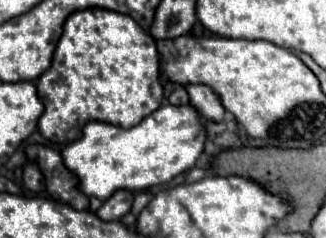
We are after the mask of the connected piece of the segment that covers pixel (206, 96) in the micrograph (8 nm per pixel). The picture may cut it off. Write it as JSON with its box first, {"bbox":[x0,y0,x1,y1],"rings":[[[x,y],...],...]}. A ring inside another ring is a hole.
{"bbox":[185,85,225,123],"rings":[[[187,85],[185,87],[189,97],[191,97],[191,107],[205,119],[211,119],[215,123],[223,121],[225,109],[221,107],[219,97],[213,93],[211,87],[207,85]]]}

